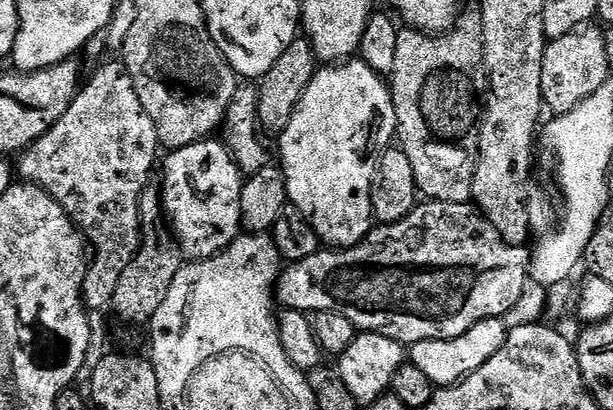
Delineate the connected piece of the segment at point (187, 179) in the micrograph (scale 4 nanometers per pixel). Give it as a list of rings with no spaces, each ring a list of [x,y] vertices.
[[[216,137],[200,140],[185,147],[178,147],[163,156],[164,184],[158,187],[160,192],[160,206],[163,218],[170,228],[178,246],[180,254],[185,260],[195,261],[209,259],[228,248],[228,244],[235,241],[242,233],[240,222],[240,202],[244,188],[245,175],[240,172],[236,158],[230,153],[227,143]]]

